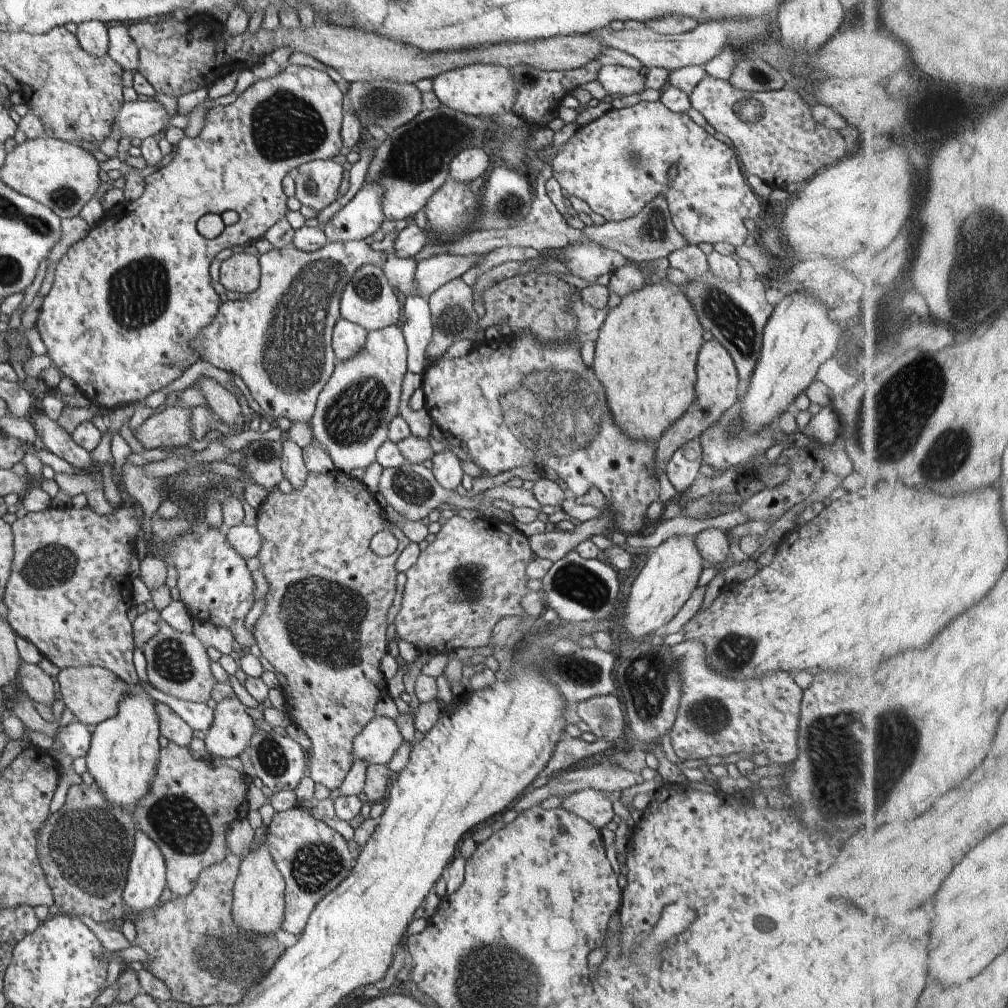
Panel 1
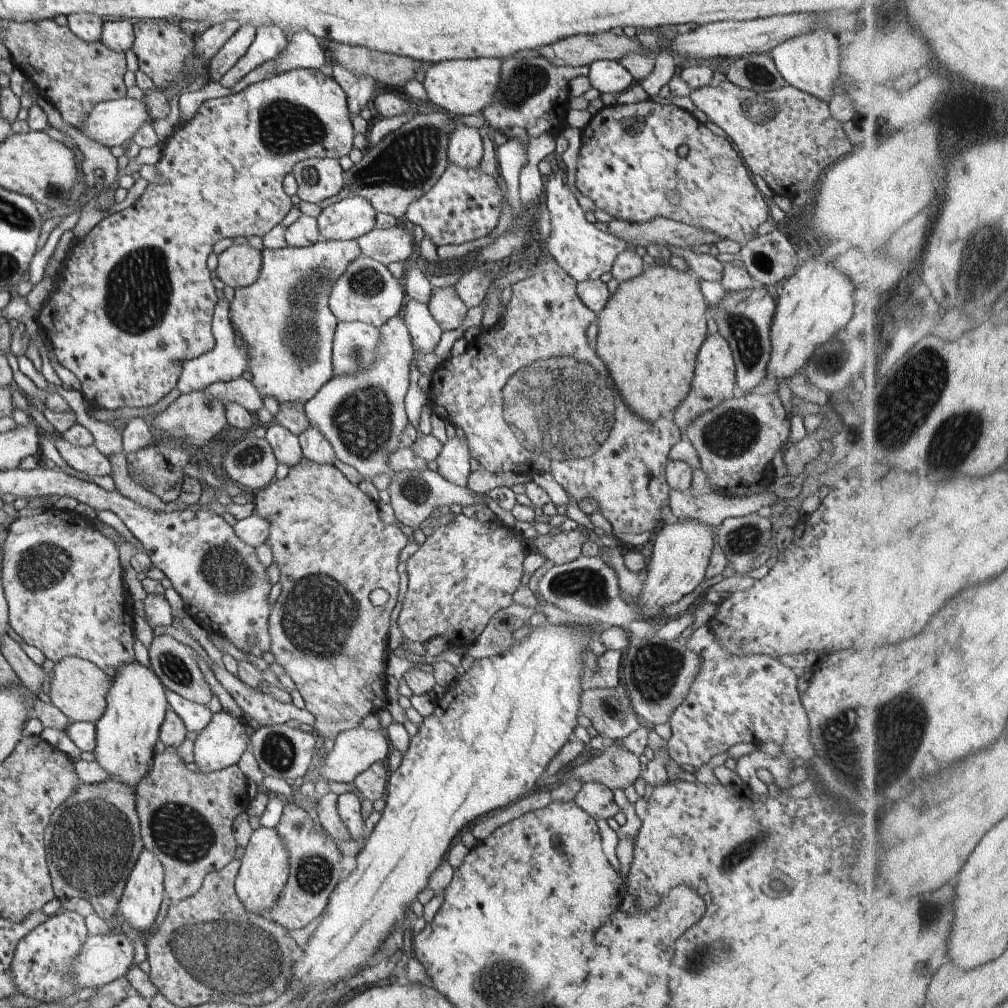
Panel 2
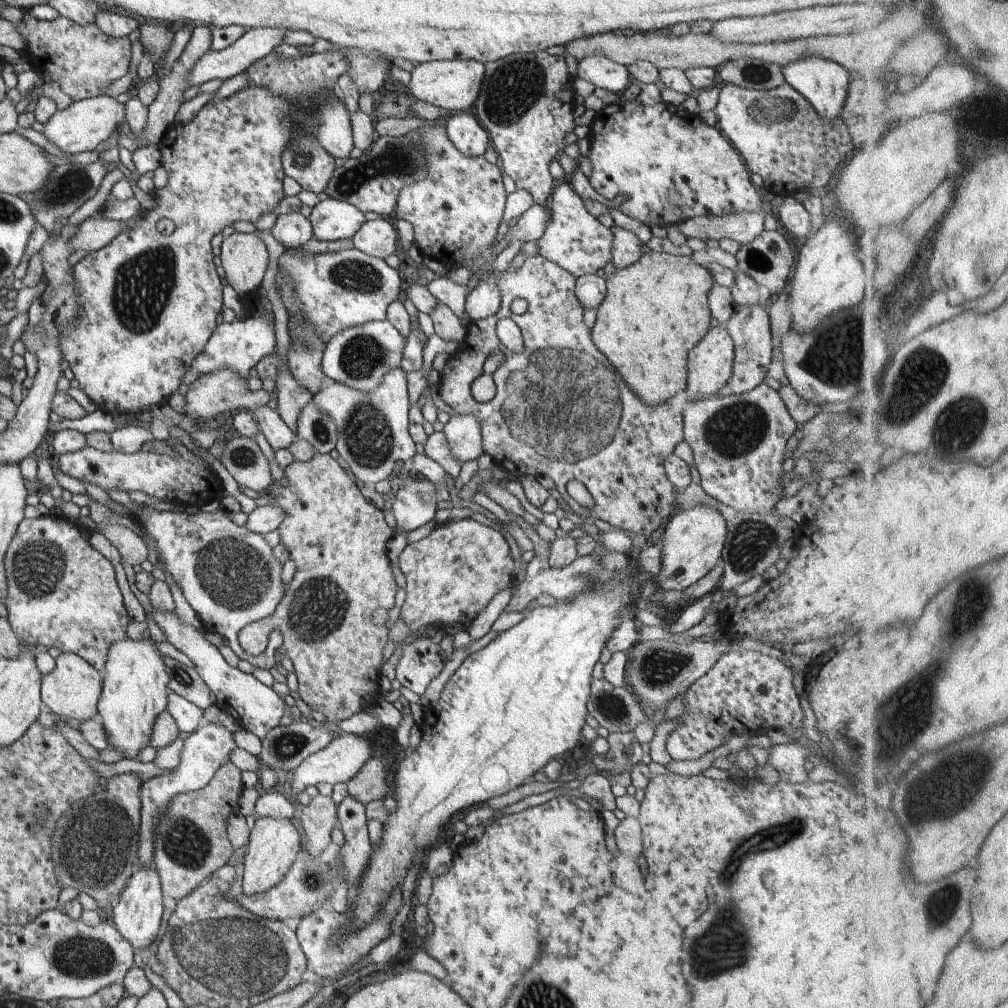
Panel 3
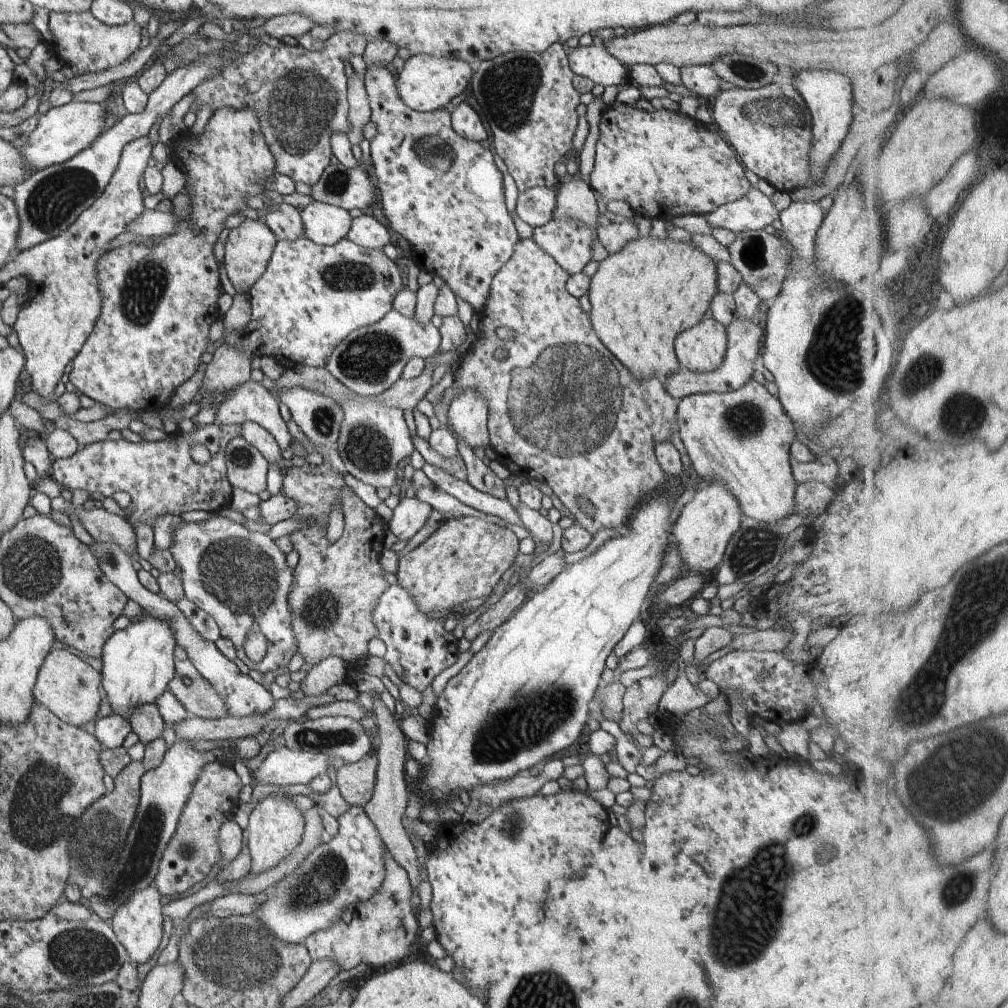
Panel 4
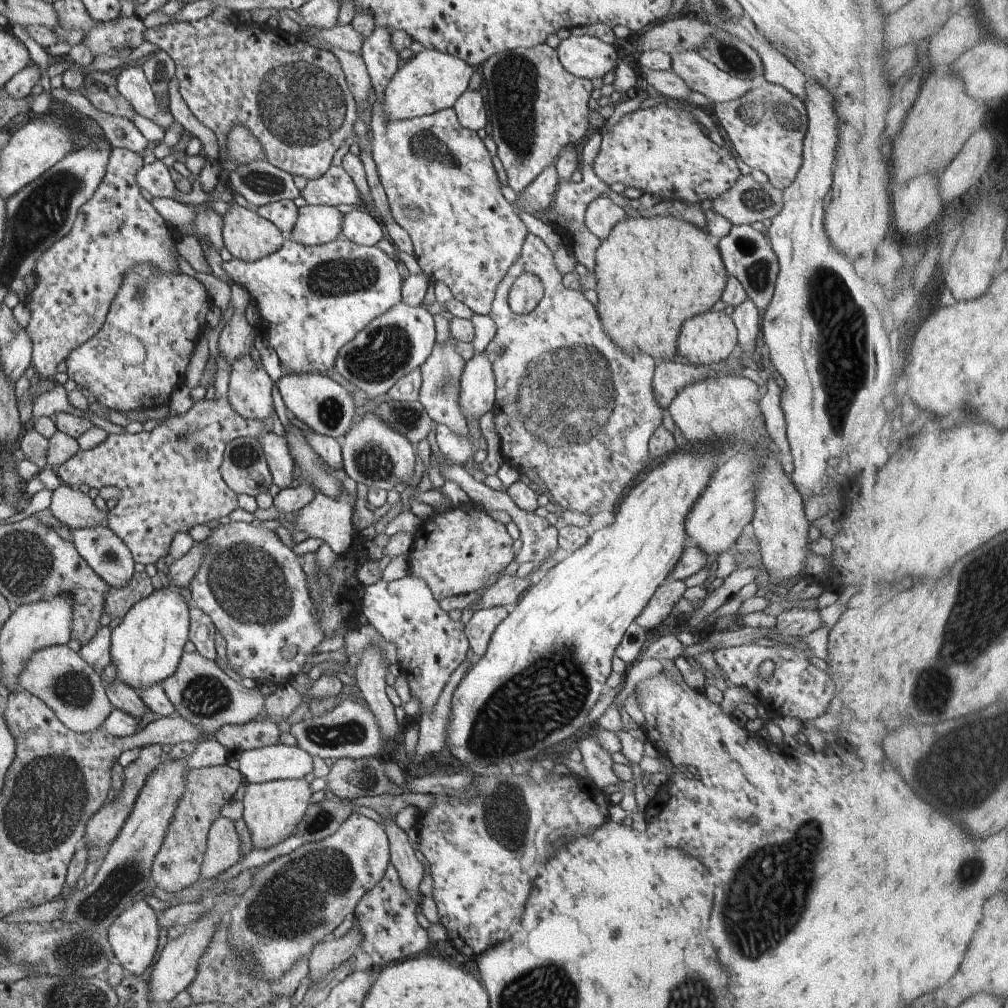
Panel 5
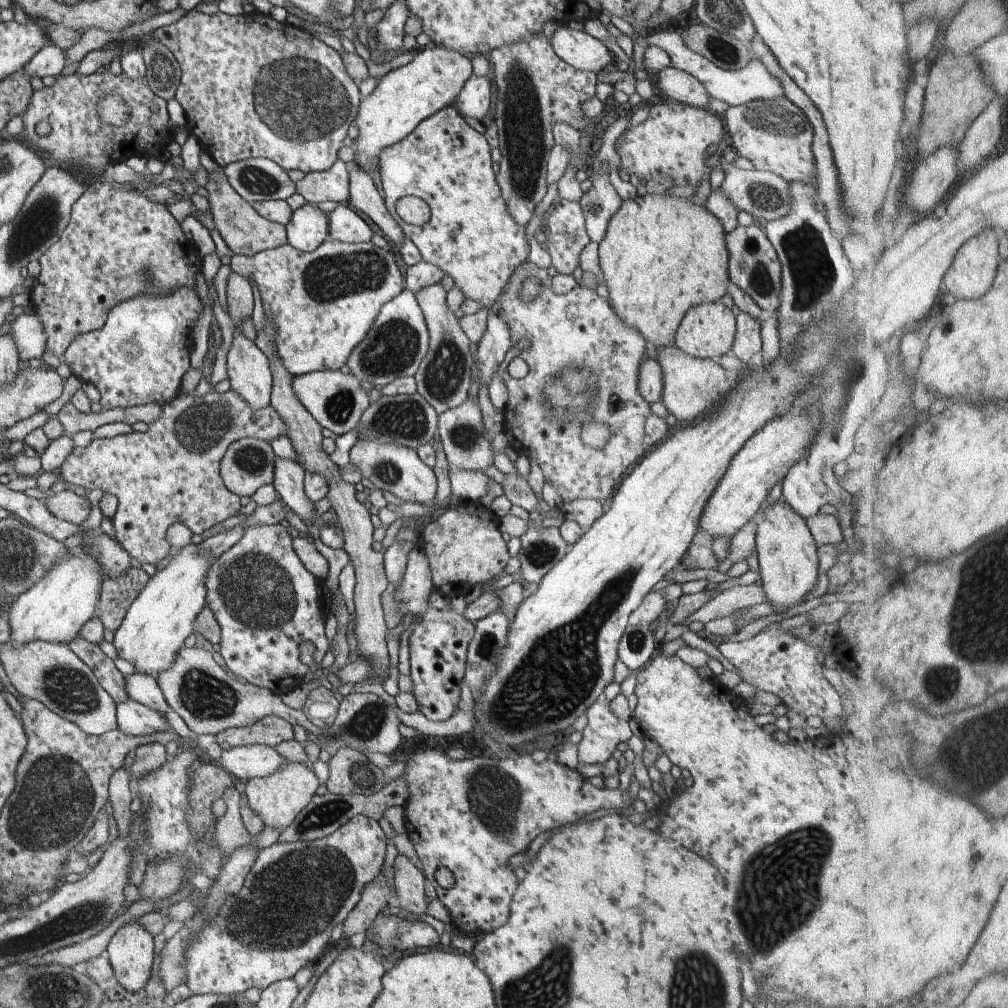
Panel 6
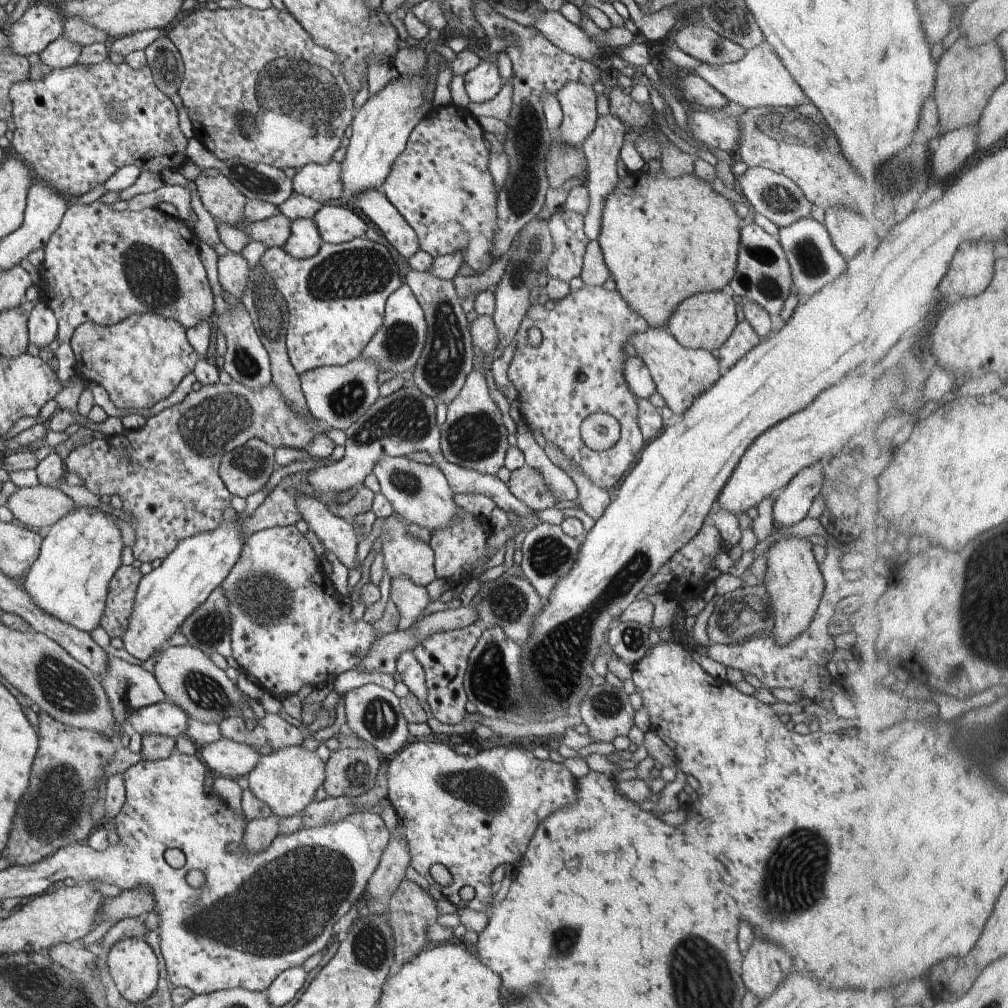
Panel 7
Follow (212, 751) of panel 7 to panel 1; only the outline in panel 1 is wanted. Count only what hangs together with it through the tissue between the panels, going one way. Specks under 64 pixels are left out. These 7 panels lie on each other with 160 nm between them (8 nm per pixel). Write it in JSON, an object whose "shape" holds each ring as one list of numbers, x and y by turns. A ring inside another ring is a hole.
{"shape":[[375,716,353,740,353,754,349,761,364,761,370,765,387,765,394,752,404,742,395,720]]}

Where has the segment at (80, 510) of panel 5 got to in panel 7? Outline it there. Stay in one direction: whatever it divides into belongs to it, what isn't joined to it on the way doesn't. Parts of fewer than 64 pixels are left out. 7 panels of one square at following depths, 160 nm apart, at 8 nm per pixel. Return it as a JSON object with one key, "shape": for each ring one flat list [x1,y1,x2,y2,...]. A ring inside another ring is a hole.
{"shape":[[42,484,20,487,7,498,5,505,13,513,15,522,30,528,52,526,76,508,74,501,58,487]]}

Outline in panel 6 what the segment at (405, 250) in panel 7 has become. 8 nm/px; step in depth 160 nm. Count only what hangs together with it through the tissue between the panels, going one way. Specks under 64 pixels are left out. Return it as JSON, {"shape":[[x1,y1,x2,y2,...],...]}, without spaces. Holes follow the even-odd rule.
{"shape":[[354,162,348,165,348,170,350,206,366,214,390,239,393,249,397,251,406,239,402,226,398,224,397,218,388,211,369,173]]}

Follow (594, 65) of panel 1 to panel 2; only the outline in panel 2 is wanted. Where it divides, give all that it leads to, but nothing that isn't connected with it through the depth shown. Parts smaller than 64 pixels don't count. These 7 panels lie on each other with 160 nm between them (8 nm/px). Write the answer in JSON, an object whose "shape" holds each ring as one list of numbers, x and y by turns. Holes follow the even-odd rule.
{"shape":[[523,53,504,59,500,66,500,78,492,102,481,112,491,130,498,130,507,140,518,140,528,149,528,142,540,134,559,136,568,126,570,109,570,81,583,74,587,68,554,66,544,56]]}

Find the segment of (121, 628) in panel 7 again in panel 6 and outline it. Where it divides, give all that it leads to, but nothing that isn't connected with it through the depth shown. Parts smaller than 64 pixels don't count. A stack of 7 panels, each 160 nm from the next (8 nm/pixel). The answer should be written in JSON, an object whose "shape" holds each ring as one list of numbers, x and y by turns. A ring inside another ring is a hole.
{"shape":[[128,568,122,576,106,578,102,586,102,596,97,606,97,617,104,628,116,632,140,593,148,583,149,576,142,569]]}

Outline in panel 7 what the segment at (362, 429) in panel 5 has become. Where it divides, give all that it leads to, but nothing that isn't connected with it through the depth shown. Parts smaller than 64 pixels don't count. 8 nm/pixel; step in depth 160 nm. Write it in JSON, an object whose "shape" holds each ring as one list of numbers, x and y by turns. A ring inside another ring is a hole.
{"shape":[[410,456,380,457,372,473,378,479,381,493,390,501,396,514,408,523,416,523,429,528,430,532,447,527,456,516,458,506,453,500,453,490,446,475,436,464,420,463]]}

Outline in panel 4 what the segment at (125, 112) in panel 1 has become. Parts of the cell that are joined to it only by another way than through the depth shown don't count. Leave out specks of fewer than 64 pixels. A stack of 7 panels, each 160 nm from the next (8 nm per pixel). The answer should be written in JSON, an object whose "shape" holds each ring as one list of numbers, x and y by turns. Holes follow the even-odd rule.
{"shape":[[73,102,63,106,52,107,46,114,38,116,38,126,28,141,20,147,25,156,26,166,35,173,54,164,61,164,70,160,94,143,94,140,107,128,107,109,98,102]]}

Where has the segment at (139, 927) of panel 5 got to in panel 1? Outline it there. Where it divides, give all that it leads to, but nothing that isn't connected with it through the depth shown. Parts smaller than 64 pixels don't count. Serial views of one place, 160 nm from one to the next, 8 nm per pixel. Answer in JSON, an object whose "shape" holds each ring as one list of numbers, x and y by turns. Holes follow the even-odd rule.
{"shape":[[139,828,135,832,123,901,140,915,155,907,167,887,167,866,159,846]]}

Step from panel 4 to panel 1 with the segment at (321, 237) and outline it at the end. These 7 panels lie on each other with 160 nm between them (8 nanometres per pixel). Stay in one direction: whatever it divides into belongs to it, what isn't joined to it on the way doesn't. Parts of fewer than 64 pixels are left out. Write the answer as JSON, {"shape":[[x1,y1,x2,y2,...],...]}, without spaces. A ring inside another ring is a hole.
{"shape":[[372,181,364,183,322,229,328,243,364,240,380,228,384,219,383,188]]}

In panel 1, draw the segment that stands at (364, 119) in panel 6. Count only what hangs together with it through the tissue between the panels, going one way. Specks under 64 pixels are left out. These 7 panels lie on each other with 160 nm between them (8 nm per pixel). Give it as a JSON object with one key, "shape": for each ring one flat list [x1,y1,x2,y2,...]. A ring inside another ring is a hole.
{"shape":[[468,65,446,71,432,79,433,92,442,105,477,117,504,116,513,112,517,88,511,72,500,65]]}

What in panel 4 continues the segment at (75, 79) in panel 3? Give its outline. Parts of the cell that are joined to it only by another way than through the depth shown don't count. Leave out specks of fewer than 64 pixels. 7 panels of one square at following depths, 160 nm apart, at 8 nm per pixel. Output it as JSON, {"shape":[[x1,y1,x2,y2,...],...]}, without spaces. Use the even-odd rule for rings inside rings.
{"shape":[[91,10,76,13,50,12,49,21,50,32,54,36,54,43,50,44,53,56,66,62,66,71,68,67,76,66,80,75,109,70,122,64,139,50,142,42,142,28,135,21,120,26,107,26,99,22]]}

